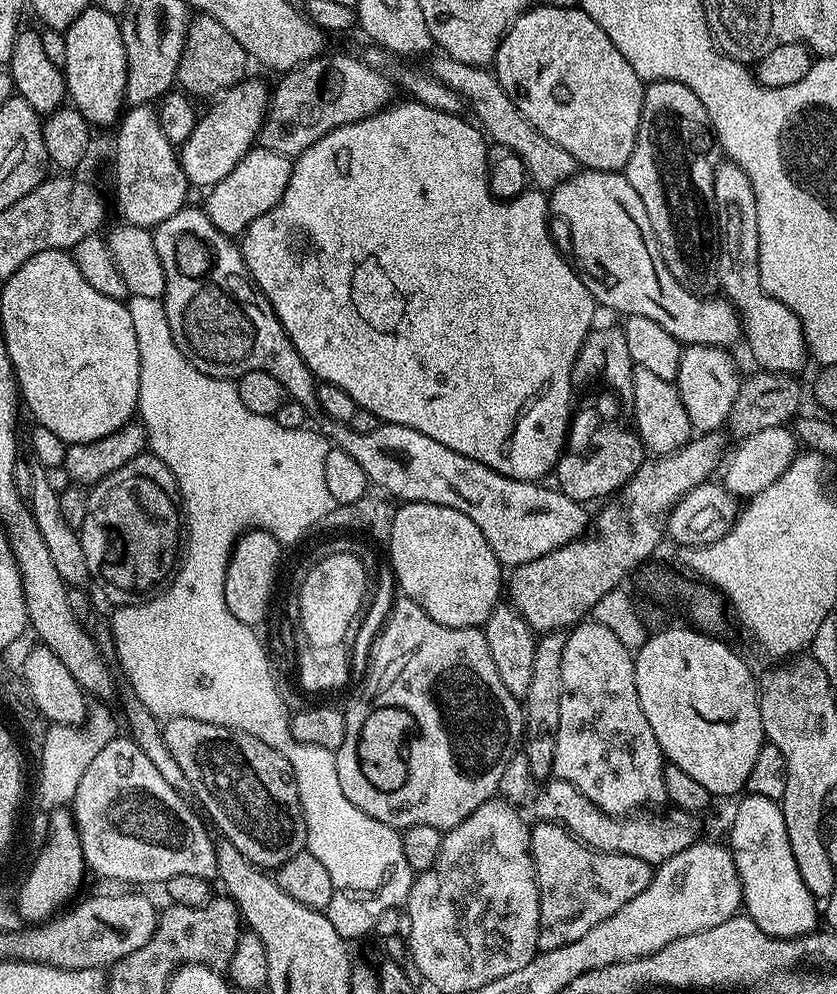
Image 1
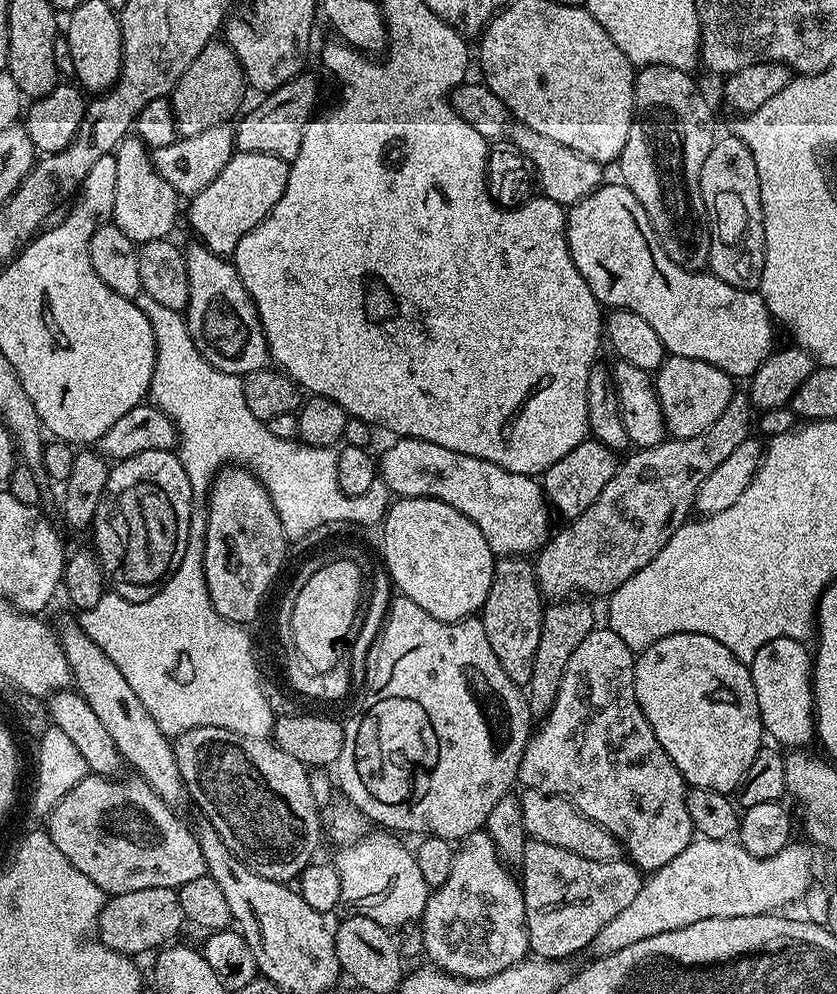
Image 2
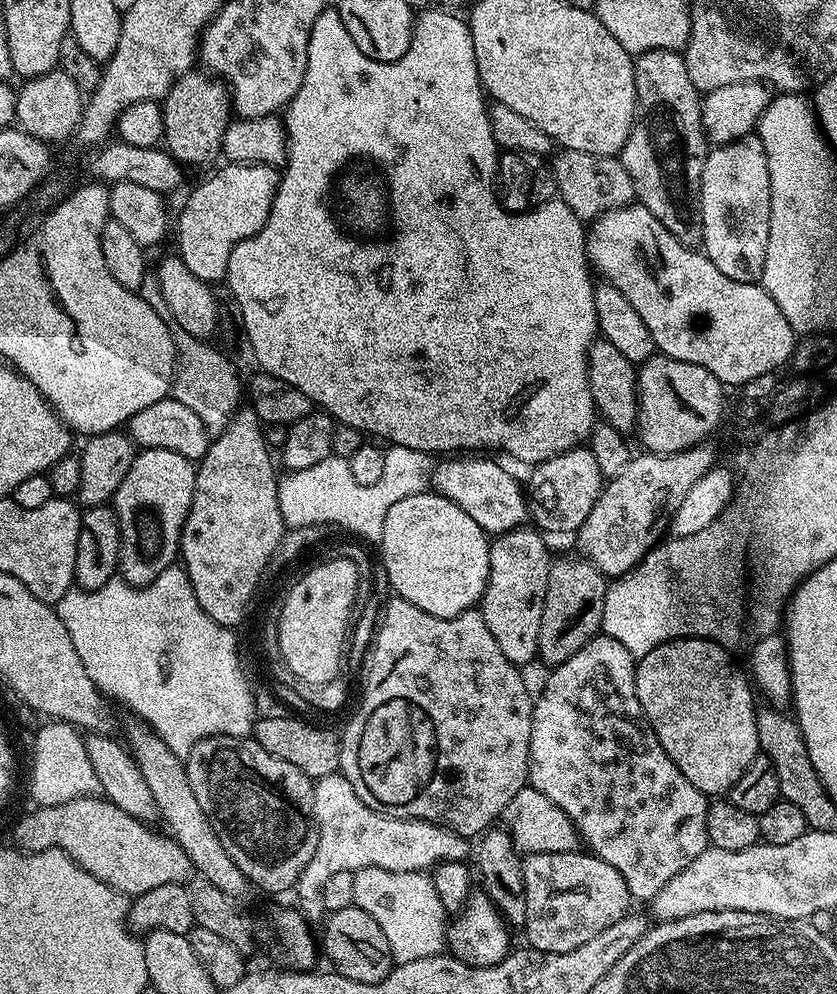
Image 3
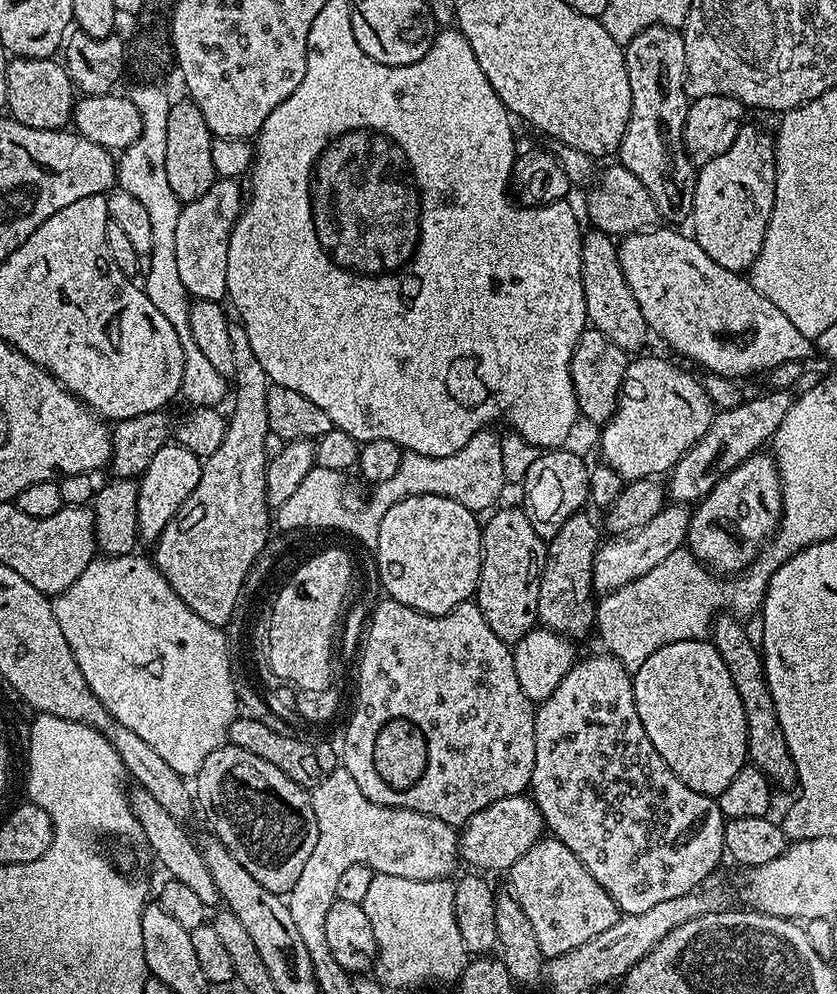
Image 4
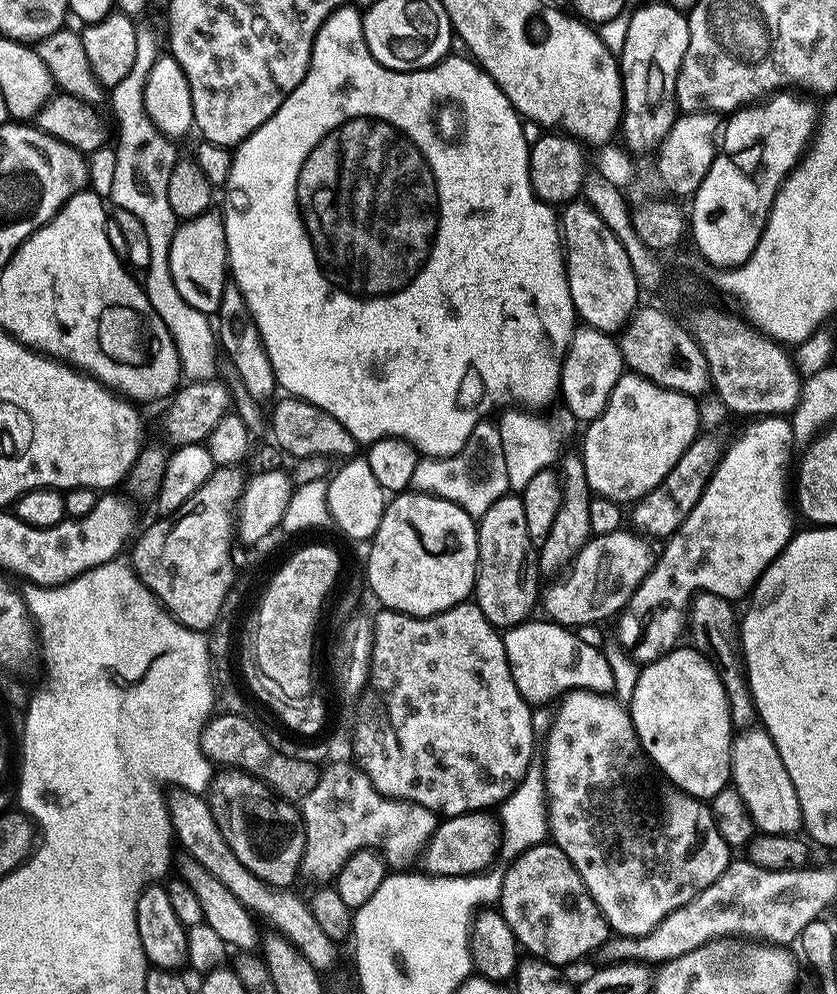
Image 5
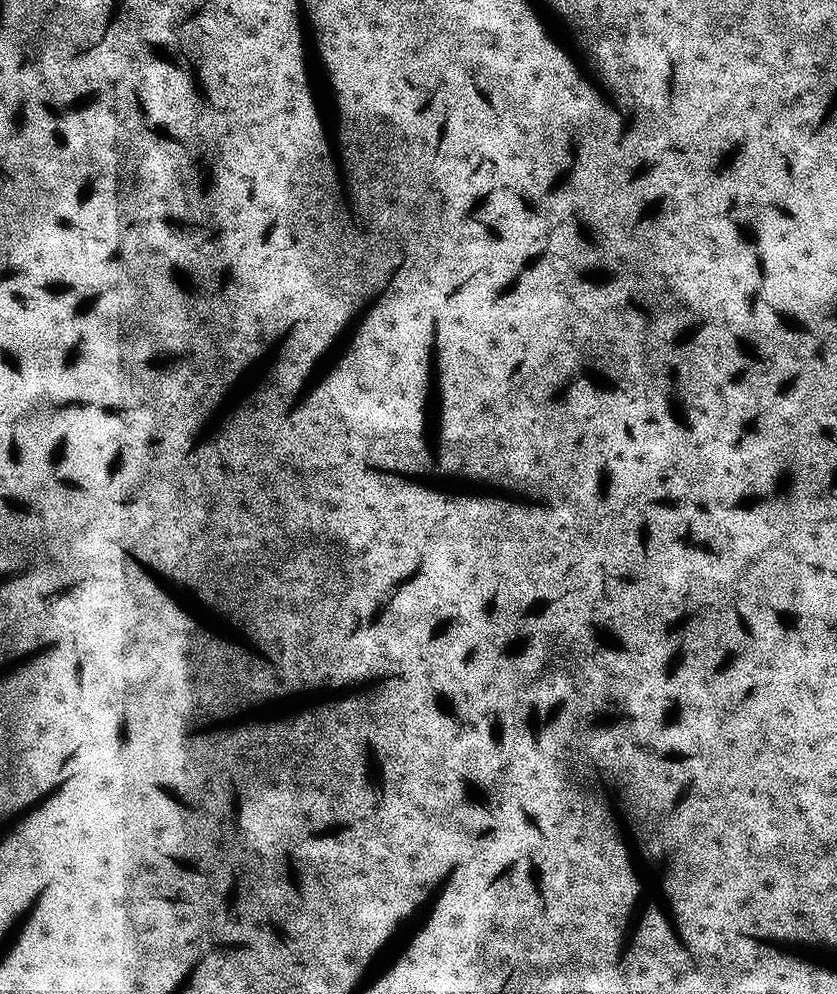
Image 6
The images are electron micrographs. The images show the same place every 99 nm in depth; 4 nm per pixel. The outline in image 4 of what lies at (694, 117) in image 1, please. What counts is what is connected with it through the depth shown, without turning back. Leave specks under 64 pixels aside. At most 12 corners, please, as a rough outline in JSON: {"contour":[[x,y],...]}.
{"contour":[[684,38],[623,49],[632,109],[618,160],[659,219],[692,218]]}

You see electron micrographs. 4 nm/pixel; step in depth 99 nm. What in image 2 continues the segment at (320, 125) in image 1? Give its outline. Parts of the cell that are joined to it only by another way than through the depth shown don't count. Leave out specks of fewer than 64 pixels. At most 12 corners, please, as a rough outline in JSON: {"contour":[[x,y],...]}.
{"contour":[[295,76],[235,121],[236,152],[293,160],[318,112]]}

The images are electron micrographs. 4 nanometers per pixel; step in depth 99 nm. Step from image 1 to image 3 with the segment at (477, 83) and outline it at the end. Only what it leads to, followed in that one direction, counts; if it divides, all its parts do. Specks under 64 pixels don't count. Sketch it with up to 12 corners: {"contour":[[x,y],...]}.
{"contour":[[566,148],[555,195],[582,221],[636,200],[616,156]]}

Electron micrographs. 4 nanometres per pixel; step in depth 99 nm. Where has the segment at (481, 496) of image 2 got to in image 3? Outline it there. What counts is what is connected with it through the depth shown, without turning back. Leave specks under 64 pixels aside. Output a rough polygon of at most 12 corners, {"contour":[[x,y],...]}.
{"contour":[[441,459],[431,491],[489,534],[521,527],[528,501],[502,465]]}

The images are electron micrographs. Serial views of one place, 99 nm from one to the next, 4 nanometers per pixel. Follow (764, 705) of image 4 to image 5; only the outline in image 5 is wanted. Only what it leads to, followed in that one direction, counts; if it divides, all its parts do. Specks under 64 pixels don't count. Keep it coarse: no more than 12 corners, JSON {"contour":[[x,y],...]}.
{"contour":[[690,601],[697,652],[716,668],[732,727],[757,723],[733,601]]}

